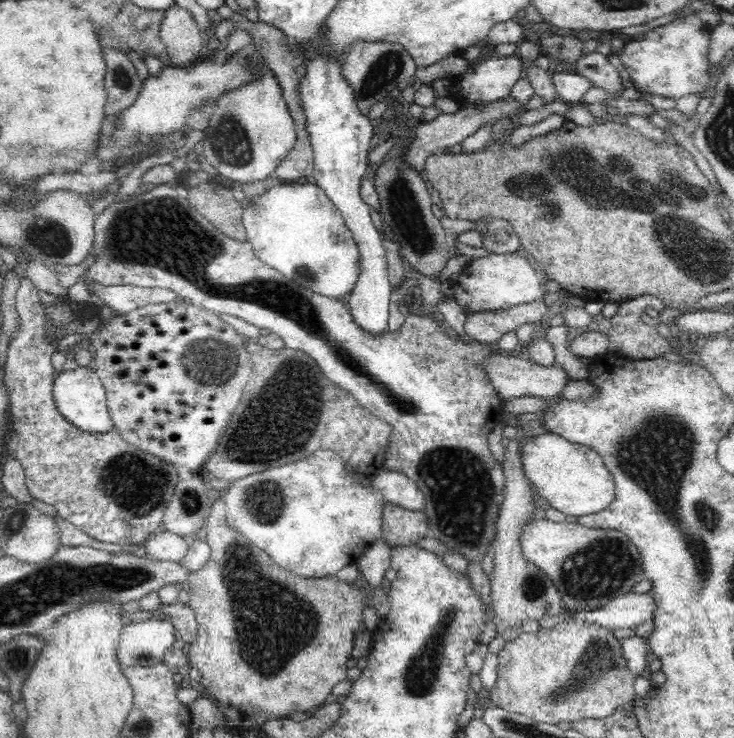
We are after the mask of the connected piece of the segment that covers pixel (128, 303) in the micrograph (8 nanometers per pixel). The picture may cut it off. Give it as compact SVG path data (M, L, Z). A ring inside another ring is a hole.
M96 285L93 292L111 308L112 316L125 315L148 304L158 304L178 300L176 293L165 288L144 288L136 285L104 286Z

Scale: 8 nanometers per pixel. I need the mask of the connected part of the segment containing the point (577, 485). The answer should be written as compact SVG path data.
M545 433L541 436L531 438L528 442L523 441L520 448L522 458L522 469L532 493L546 500L548 508L554 508L566 516L581 517L588 514L596 514L604 510L614 498L614 481L611 473L605 468L603 459L590 447L574 444L555 433Z

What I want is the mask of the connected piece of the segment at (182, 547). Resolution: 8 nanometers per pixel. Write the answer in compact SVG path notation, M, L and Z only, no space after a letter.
M161 529L141 545L140 553L156 561L178 563L188 550L189 548L180 536Z

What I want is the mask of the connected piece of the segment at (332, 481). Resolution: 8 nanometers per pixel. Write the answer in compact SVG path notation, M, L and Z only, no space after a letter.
M320 448L304 458L303 460L286 464L285 466L266 470L260 473L250 474L238 481L232 481L224 485L224 488L219 494L219 498L225 502L227 506L227 516L234 520L235 530L242 534L247 541L253 543L257 548L260 548L266 553L275 564L288 568L292 572L309 579L324 578L328 575L336 575L339 570L348 564L356 564L357 560L364 554L366 548L369 548L374 542L383 539L382 525L383 525L383 510L386 502L382 495L369 485L362 485L362 483L352 478L352 468L346 465L342 458L336 451L330 449Z

